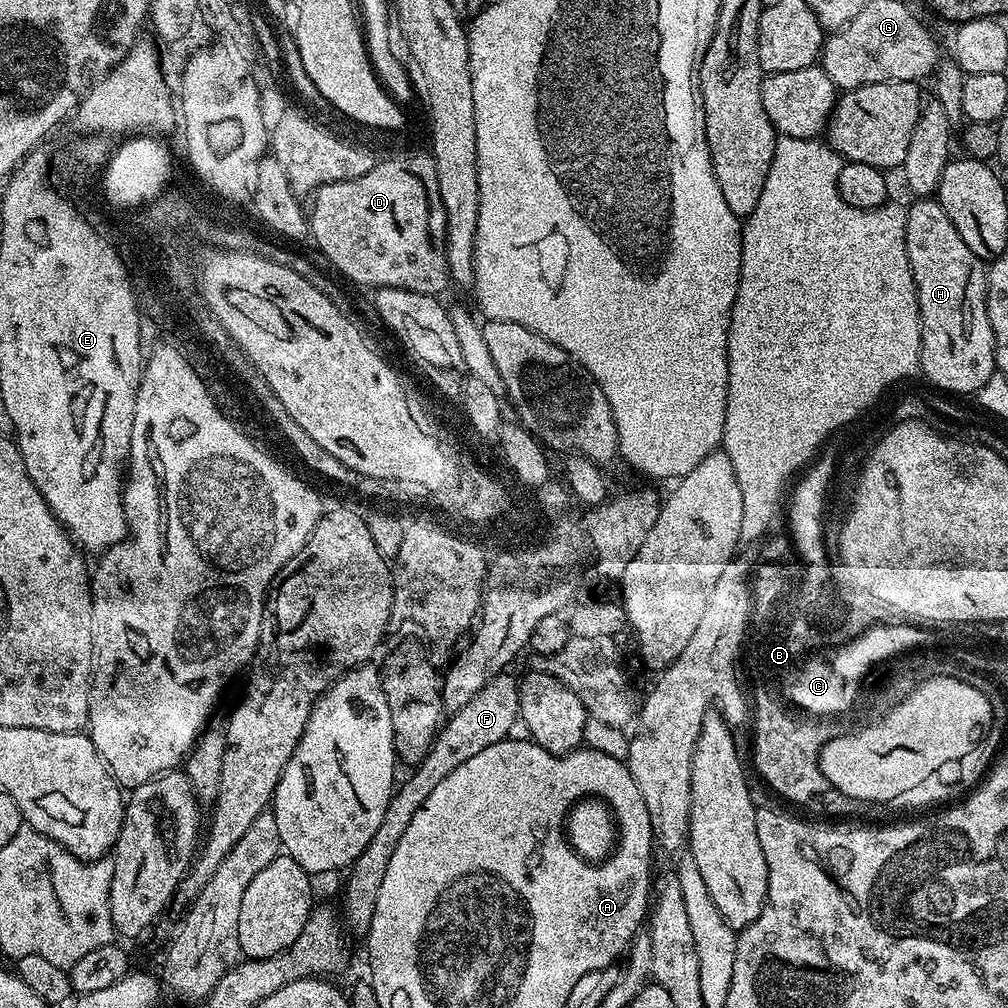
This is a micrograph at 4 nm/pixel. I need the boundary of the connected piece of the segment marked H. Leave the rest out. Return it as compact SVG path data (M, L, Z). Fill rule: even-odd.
M916 198L911 202L913 204L907 205L906 208L906 254L912 267L912 277L916 283L916 297L918 298L918 310L920 311L920 372L936 387L933 389L939 390L941 393L968 392L968 394L974 394L979 388L986 386L986 378L990 378L993 372L997 371L994 330L990 326L990 318L988 317L988 273L986 264L985 261L976 257L974 250L970 250L970 246L966 246L966 242L962 242L958 230L954 230L954 222L950 222L950 217L946 214L946 210L942 210L939 200L935 198Z

